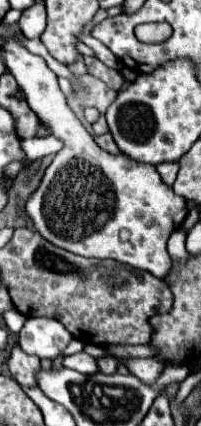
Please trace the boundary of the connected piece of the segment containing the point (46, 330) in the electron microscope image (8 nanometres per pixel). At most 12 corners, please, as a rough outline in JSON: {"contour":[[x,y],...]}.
{"contour":[[28,317],[20,347],[56,359],[72,335],[48,317]]}

